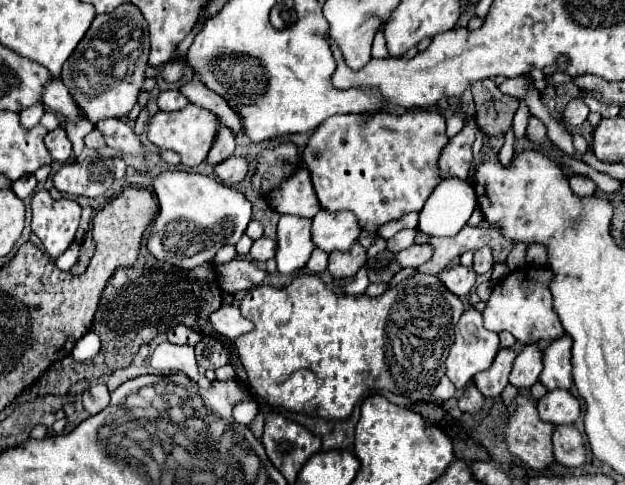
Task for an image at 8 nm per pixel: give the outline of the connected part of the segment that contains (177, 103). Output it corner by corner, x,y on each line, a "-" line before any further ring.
165,90
159,94
157,98
157,106
163,112
175,112
181,110
185,104
189,104
189,100
179,92
179,90

